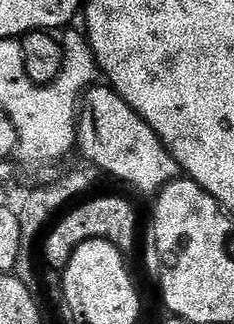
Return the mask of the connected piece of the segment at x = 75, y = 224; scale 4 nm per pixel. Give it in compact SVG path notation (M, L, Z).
M106 194L103 198L92 197L87 197L85 200L79 201L73 208L67 209L49 227L48 233L45 235L46 262L55 272L65 270L68 260L72 260L72 252L76 252L76 248L80 248L80 244L84 244L88 240L103 238L111 242L117 250L123 252L130 252L134 241L137 238L139 241L138 214L128 199L117 198L114 194Z

